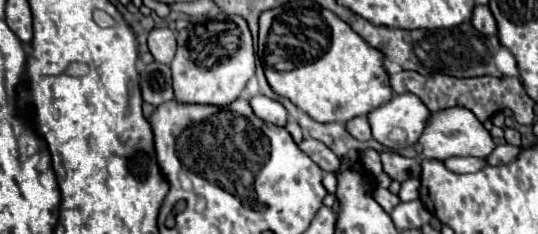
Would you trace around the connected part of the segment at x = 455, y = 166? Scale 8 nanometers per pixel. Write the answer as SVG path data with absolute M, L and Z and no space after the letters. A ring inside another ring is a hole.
M451 157L445 161L445 165L453 173L475 173L485 167L485 161L475 157Z

